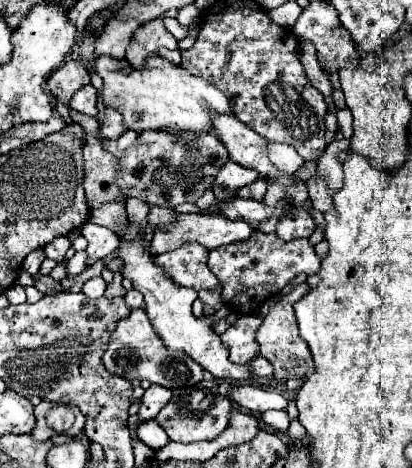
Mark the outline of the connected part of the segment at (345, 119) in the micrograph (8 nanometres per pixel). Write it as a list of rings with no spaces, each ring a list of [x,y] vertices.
[[[348,108],[336,110],[336,116],[338,116],[338,124],[340,124],[344,138],[350,140],[350,136],[352,136],[352,114],[350,114],[350,110]]]

